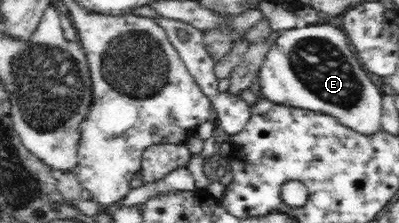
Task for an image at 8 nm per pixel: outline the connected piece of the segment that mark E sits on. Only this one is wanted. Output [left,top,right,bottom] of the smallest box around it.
[259,26,383,136]

